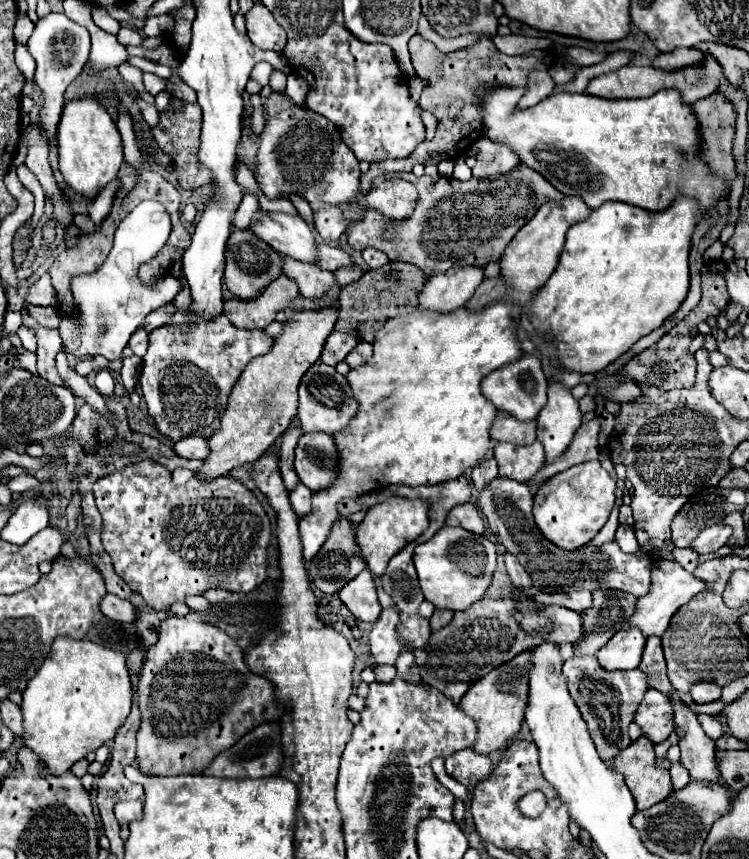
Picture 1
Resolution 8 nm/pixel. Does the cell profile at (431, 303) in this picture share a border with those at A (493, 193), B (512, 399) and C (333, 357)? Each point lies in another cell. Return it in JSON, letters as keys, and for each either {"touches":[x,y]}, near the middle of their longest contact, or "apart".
{"A":{"touches":[454,266]},"B":"apart","C":"apart"}

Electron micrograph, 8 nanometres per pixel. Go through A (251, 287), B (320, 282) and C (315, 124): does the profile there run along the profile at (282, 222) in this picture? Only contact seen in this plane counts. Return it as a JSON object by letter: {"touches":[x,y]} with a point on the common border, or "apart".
{"A":{"touches":[263,240]},"B":{"touches":[297,258]},"C":{"touches":[315,233]}}

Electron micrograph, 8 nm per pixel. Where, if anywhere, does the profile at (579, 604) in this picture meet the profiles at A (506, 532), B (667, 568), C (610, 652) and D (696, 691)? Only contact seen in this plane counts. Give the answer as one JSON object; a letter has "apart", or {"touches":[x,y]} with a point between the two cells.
{"A":{"touches":[563,591]},"B":"apart","C":"apart","D":"apart"}

